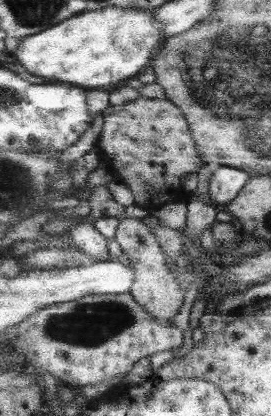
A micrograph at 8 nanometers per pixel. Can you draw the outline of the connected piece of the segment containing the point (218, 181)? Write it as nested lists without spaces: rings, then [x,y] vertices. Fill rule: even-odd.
[[[221,166],[212,174],[209,184],[211,202],[223,208],[237,198],[248,183],[250,174],[244,169]]]

